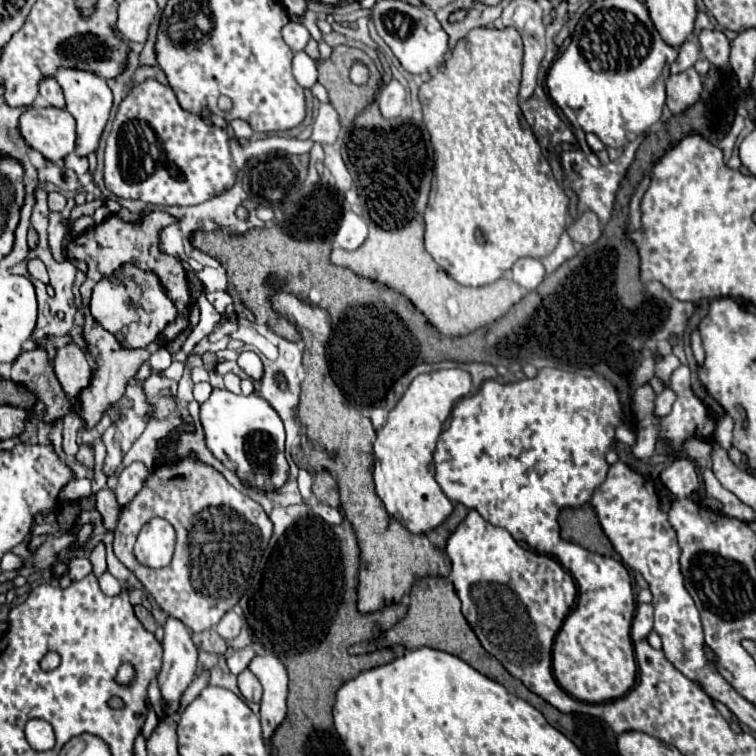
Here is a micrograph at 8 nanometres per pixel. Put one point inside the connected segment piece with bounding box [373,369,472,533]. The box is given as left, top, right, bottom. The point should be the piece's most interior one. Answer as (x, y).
(403, 469)

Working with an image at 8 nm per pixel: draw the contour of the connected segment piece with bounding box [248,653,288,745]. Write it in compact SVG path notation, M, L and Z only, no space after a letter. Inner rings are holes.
M270 653L254 657L248 669L260 679L264 687L264 695L260 701L260 719L262 719L262 737L268 745L270 737L286 717L288 675L282 663Z

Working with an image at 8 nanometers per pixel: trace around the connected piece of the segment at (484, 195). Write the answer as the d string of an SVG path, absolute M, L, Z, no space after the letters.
M506 27L506 29L472 29L470 31L470 47L468 47L468 39L460 39L456 43L456 47L452 49L450 59L432 75L430 81L422 83L420 87L420 103L422 103L422 111L424 111L424 125L430 133L432 139L432 147L434 147L434 157L436 157L436 165L434 165L434 185L430 191L430 201L428 201L428 209L424 213L424 221L426 221L426 235L424 235L424 243L426 243L426 251L432 255L432 259L450 275L454 277L460 285L466 287L482 287L482 285L490 285L494 281L498 281L500 277L504 277L514 261L522 259L522 257L546 257L548 253L552 253L552 249L558 245L560 235L566 229L566 215L568 215L568 197L564 193L564 189L558 185L558 181L552 175L552 169L548 165L548 173L542 169L542 149L530 129L530 125L526 123L526 119L522 117L522 111L518 107L518 89L520 89L520 71L522 71L522 37L518 35L516 29Z

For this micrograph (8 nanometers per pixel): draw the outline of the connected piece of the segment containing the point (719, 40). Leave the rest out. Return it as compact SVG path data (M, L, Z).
M702 31L700 33L700 47L702 55L716 65L718 69L728 67L728 57L730 57L730 41L722 31Z

